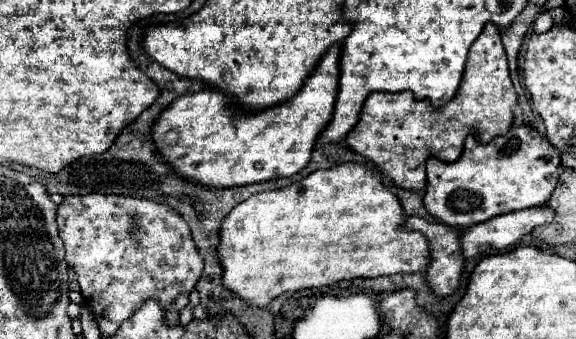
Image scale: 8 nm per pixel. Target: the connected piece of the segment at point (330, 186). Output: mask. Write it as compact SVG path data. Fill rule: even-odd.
M348 162L328 170L316 170L298 184L290 184L280 190L260 192L238 204L222 222L218 258L224 268L224 286L244 298L244 302L254 306L266 306L284 292L322 288L352 278L376 278L398 272L424 272L426 266L426 276L432 290L438 296L448 296L460 288L460 278L464 272L460 234L460 228L442 222L434 224L424 218L406 220L400 200L382 184L382 180L364 164Z

